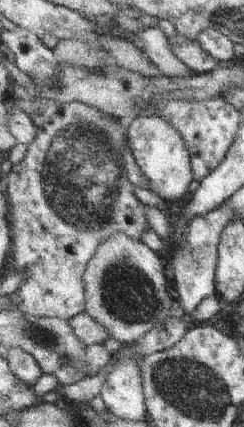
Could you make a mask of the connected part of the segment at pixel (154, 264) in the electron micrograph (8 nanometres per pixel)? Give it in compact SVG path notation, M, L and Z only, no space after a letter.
M114 234L106 240L90 261L86 270L86 314L106 328L110 338L134 344L146 336L154 326L170 320L172 298L168 294L168 280L164 262L146 243L126 234Z

